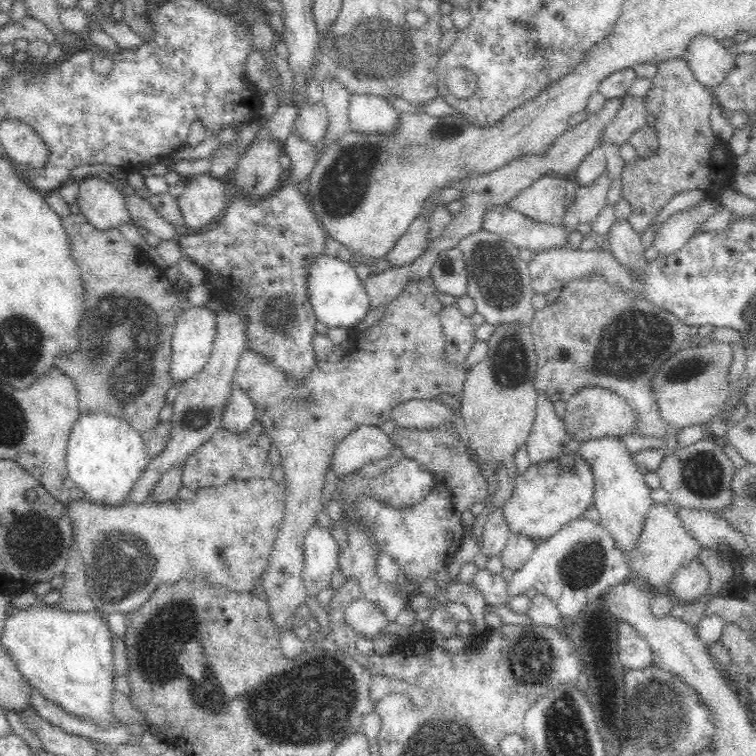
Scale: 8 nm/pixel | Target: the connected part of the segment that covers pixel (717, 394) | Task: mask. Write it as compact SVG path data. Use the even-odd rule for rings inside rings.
M710 341L705 345L684 347L658 370L653 383L659 398L659 407L665 424L671 423L678 430L690 424L709 421L722 409L732 394L730 368L734 362L734 352L730 343Z

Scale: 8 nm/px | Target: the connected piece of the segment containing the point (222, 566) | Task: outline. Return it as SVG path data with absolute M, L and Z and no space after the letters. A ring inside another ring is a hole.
M262 476L242 478L242 480L230 478L224 484L212 484L212 486L206 486L206 488L196 488L194 496L189 500L183 500L177 495L168 501L161 501L160 503L128 503L118 507L104 507L103 503L90 503L90 501L78 501L77 503L73 501L67 505L71 524L73 524L73 530L75 530L77 547L82 553L82 558L86 565L87 589L89 597L95 604L95 610L100 612L100 614L120 612L120 614L125 615L128 612L139 609L160 585L173 585L182 581L188 581L190 585L195 585L202 581L208 587L214 587L216 591L226 591L226 593L236 593L236 595L256 594L254 586L261 582L262 575L267 569L272 549L284 520L286 503L287 482L285 478L282 482L275 482L270 476Z

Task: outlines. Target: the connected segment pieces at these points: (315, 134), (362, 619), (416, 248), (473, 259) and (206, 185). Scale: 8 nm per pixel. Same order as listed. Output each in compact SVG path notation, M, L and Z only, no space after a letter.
M323 99L313 104L307 104L297 120L298 132L306 140L320 145L328 130L328 111Z
M363 596L350 603L345 610L345 617L358 636L362 635L364 638L382 636L384 628L394 622L388 618L377 602Z
M421 216L408 226L407 232L398 238L395 246L385 255L385 260L392 268L394 266L403 267L414 263L427 248L425 239L429 222Z
M477 230L464 236L456 246L468 271L467 295L474 299L475 312L482 315L485 323L496 327L501 323L524 321L531 323L535 309L531 304L535 295L527 263L520 258L520 252L512 244L503 242L496 234Z
M208 173L186 179L185 188L177 198L183 225L201 232L220 218L228 200L225 180L214 179Z

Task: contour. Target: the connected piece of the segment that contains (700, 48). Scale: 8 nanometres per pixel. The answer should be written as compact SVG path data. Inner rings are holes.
M707 33L692 36L684 54L696 80L712 91L732 70L737 56L730 52L729 42Z

